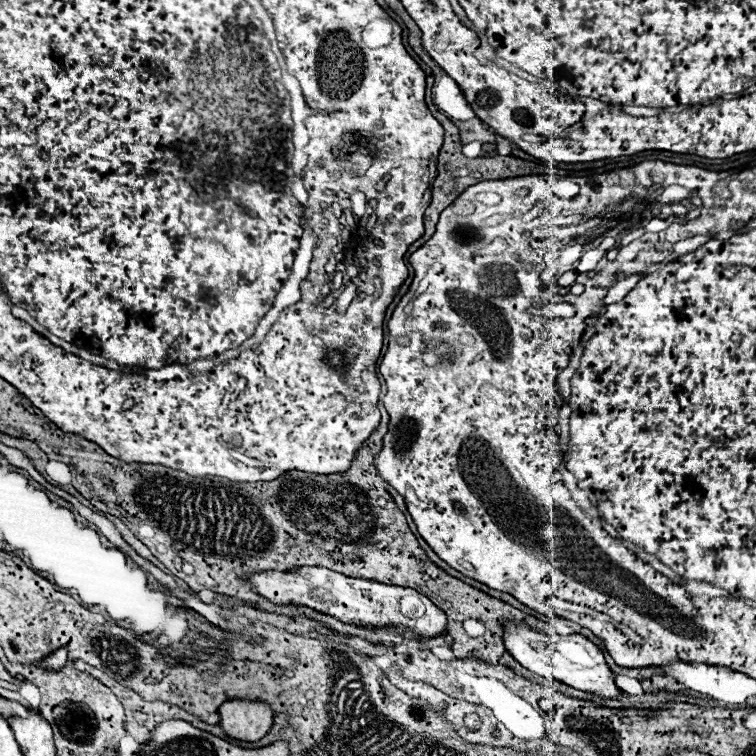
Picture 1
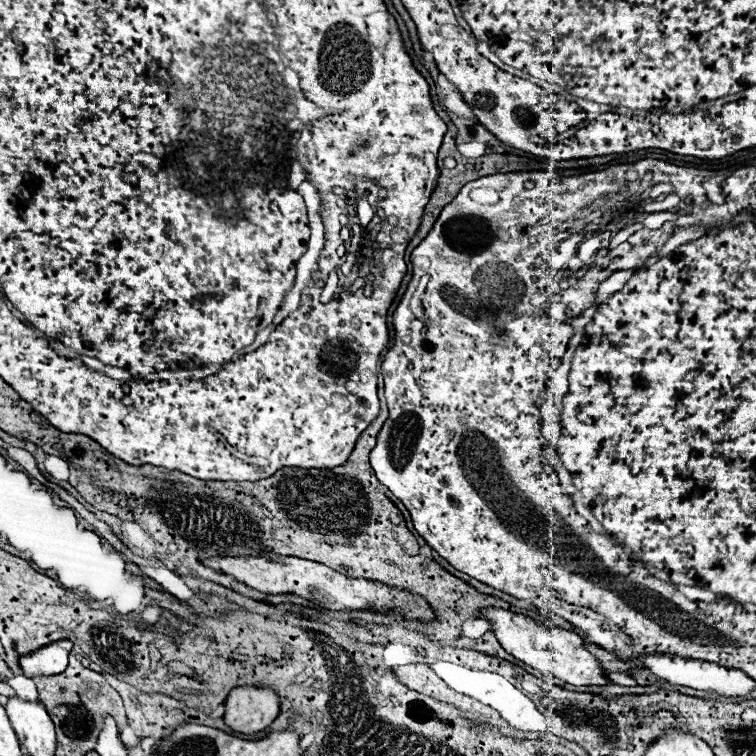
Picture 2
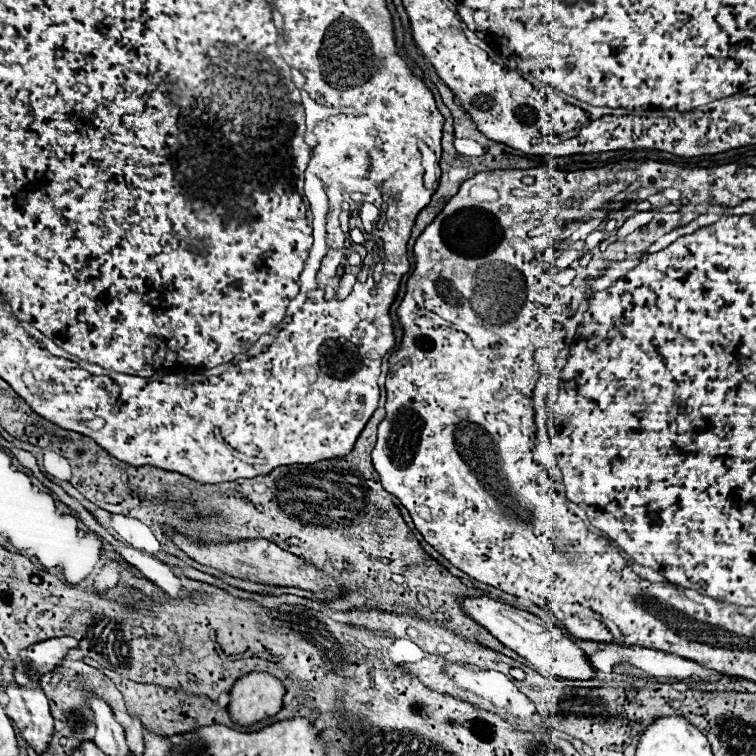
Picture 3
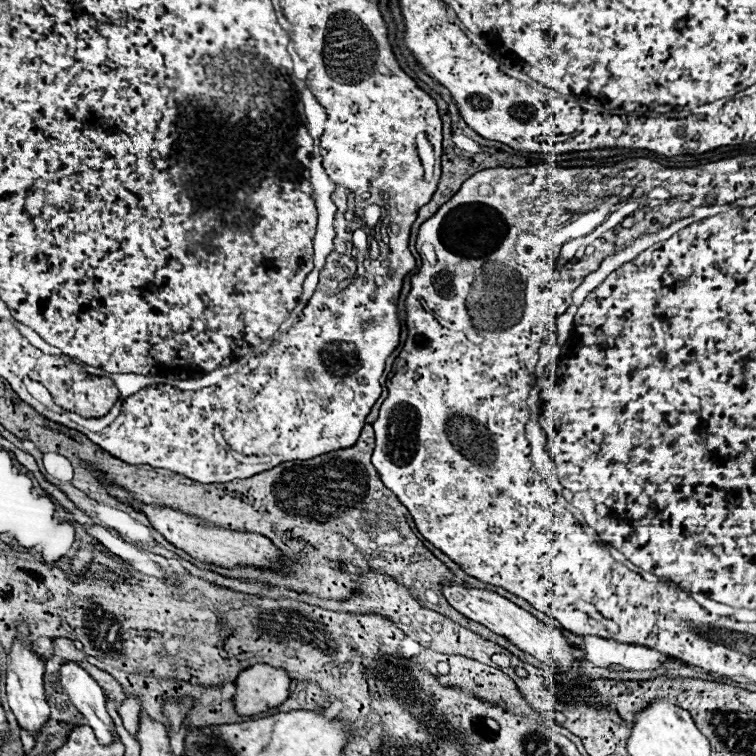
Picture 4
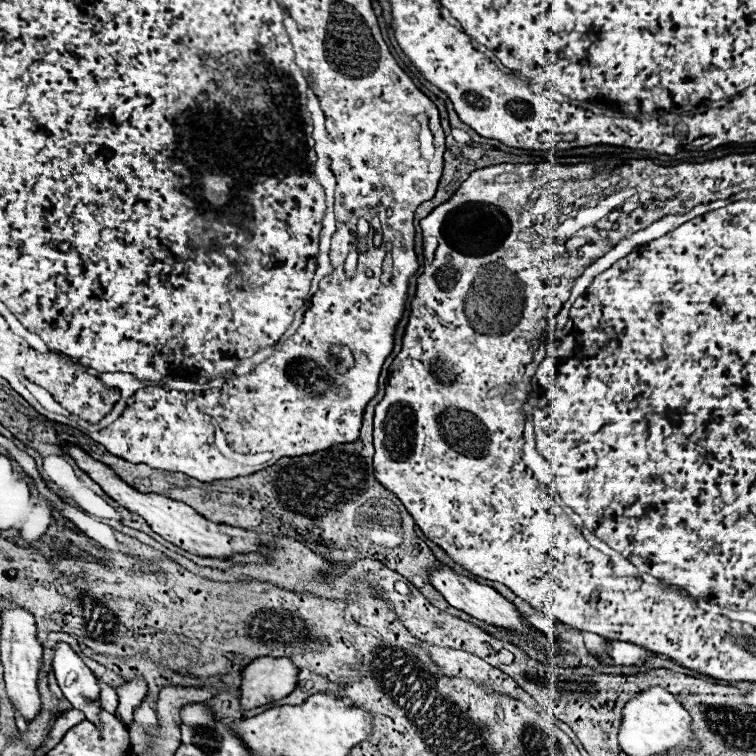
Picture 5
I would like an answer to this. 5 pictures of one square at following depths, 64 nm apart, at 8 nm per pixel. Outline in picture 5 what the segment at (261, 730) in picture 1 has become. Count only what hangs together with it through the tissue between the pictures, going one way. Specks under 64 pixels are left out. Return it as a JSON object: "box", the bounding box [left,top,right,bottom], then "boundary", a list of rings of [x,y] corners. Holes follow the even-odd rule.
{"box":[240,656,300,710],"boundary":[[[262,656],[254,658],[242,670],[240,702],[242,710],[252,710],[268,702],[276,702],[288,696],[298,686],[300,670],[294,666],[292,658]]]}

